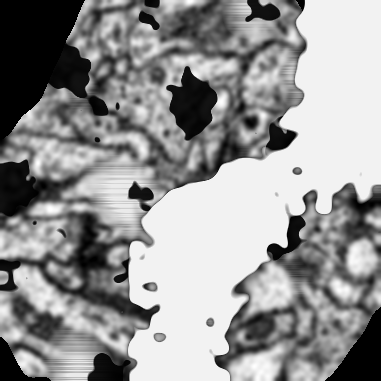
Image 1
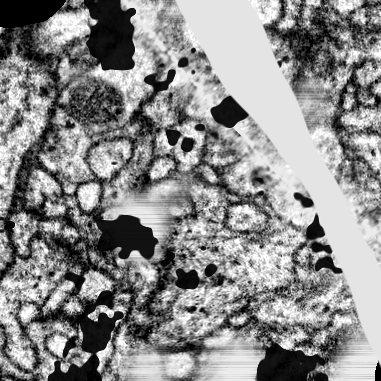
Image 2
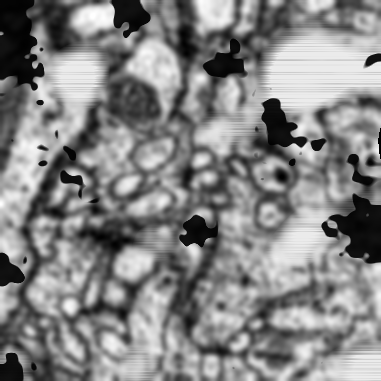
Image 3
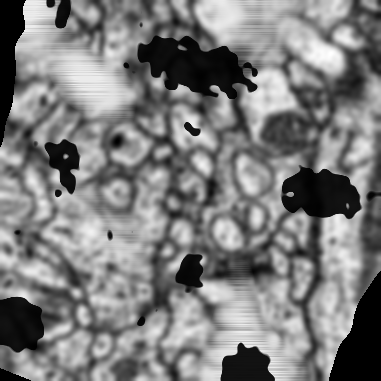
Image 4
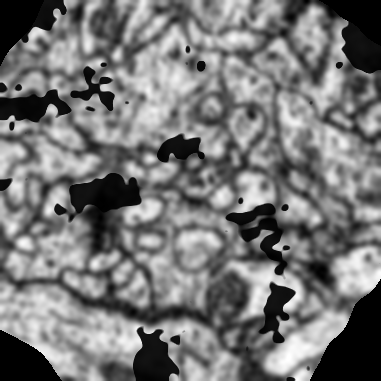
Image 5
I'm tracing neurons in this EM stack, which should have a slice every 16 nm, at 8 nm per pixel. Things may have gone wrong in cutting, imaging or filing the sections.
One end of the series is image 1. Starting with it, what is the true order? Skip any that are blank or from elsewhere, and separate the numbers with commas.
1, 2, 3, 4, 5

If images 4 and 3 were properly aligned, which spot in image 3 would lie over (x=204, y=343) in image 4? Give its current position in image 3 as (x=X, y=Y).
(x=133, y=341)

